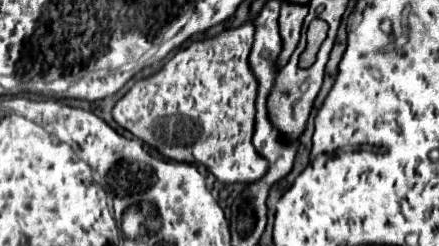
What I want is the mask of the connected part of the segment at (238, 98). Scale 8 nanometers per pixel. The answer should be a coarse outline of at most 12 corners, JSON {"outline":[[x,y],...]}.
{"outline":[[250,22],[177,52],[115,104],[171,160],[249,184]]}

